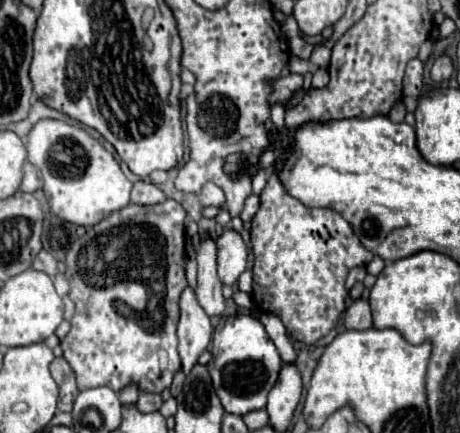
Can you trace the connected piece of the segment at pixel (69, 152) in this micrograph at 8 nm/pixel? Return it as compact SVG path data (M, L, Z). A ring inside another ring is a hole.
M44 118L36 122L36 126L28 134L28 160L42 172L44 180L44 194L50 204L50 210L76 226L94 226L96 222L108 218L108 214L122 210L124 206L130 204L130 192L132 192L132 182L124 176L120 170L118 162L110 152L106 152L100 142L96 142L84 128L62 122L62 120L50 120Z

